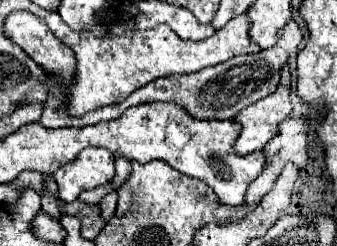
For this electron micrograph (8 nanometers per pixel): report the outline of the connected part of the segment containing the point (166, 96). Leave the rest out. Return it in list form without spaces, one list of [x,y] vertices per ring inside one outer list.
[[[291,20],[283,28],[283,34],[281,34],[279,42],[273,48],[269,48],[269,50],[261,50],[257,54],[235,56],[235,58],[231,58],[227,62],[221,62],[221,64],[211,66],[211,68],[203,68],[203,70],[199,70],[195,74],[157,78],[157,80],[149,82],[147,86],[139,88],[137,92],[129,94],[123,102],[97,108],[95,112],[89,112],[89,114],[83,114],[83,116],[67,116],[67,114],[59,112],[53,104],[47,104],[43,108],[43,114],[41,114],[39,122],[45,128],[89,126],[89,124],[97,124],[97,122],[103,122],[103,120],[113,120],[119,114],[123,114],[127,108],[143,104],[143,102],[173,102],[173,104],[181,106],[183,110],[187,110],[189,116],[199,118],[199,120],[227,120],[227,118],[235,118],[243,108],[247,108],[249,104],[269,96],[277,88],[277,80],[279,80],[277,72],[287,62],[291,52],[301,44],[301,40],[303,40],[303,34],[301,34],[299,26]]]

